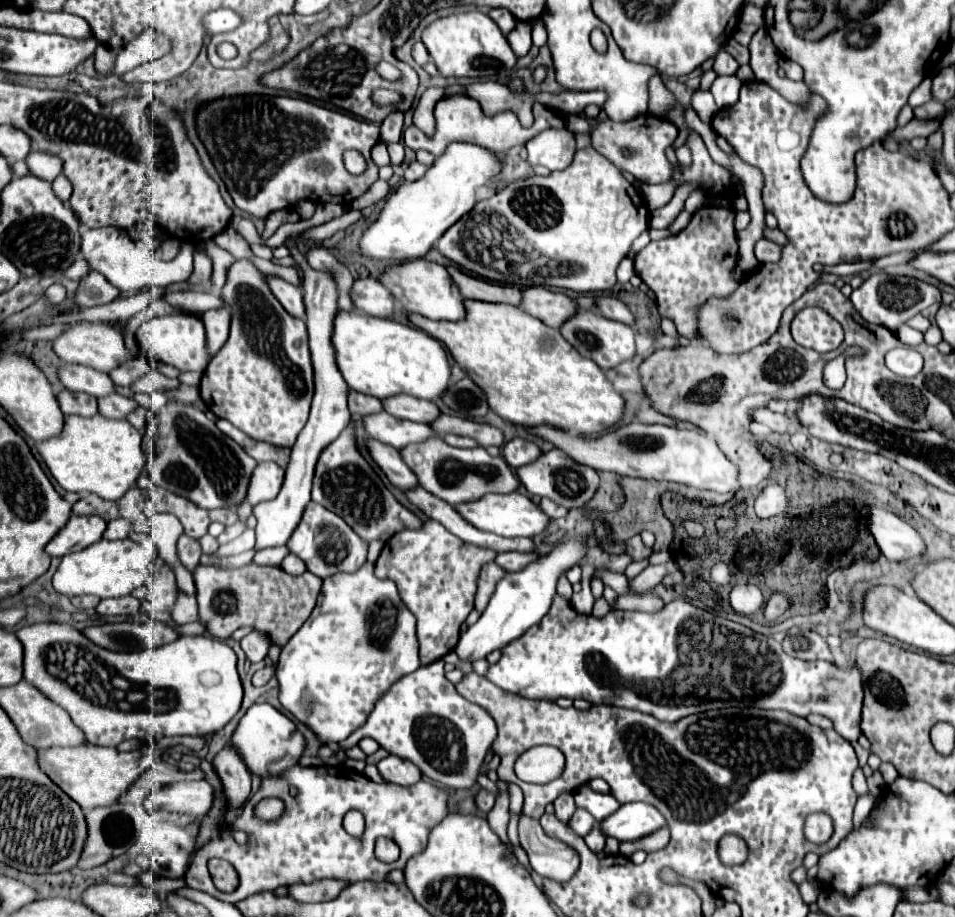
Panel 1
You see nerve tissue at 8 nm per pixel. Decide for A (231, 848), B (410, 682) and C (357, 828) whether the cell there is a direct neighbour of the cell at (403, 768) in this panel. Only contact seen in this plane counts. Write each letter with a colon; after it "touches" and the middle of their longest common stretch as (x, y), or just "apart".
A: touches (404, 785)
B: touches (410, 761)
C: apart

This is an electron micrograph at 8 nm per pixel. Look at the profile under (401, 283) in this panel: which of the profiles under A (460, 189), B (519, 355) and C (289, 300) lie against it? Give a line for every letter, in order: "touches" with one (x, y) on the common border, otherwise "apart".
A: touches (404, 261)
B: touches (442, 319)
C: apart

